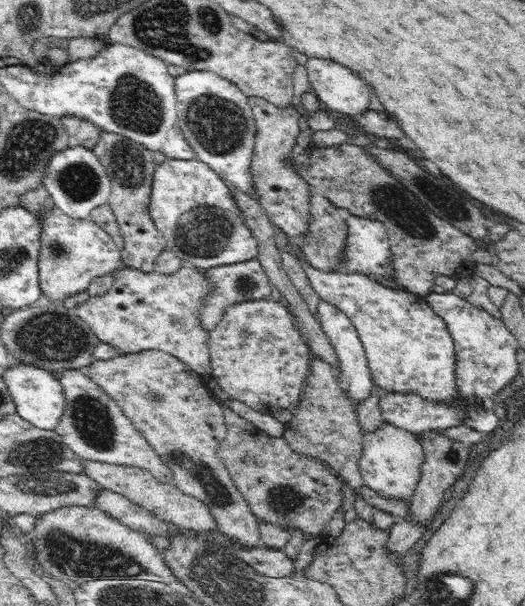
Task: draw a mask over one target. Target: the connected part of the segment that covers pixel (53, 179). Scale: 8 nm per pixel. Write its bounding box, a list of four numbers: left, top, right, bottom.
[44,145,112,221]

